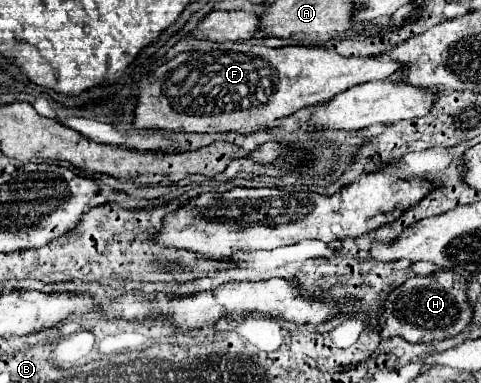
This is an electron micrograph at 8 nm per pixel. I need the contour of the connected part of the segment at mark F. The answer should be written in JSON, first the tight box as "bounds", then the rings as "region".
{"bounds":[134,43,398,133],"region":[[[210,43],[204,49],[178,53],[168,63],[156,67],[138,83],[134,109],[136,129],[164,129],[180,133],[226,133],[248,129],[270,129],[274,119],[288,117],[304,107],[330,101],[336,93],[368,81],[384,81],[396,73],[398,63],[378,57],[342,57],[326,47],[264,47],[244,43]]]}

